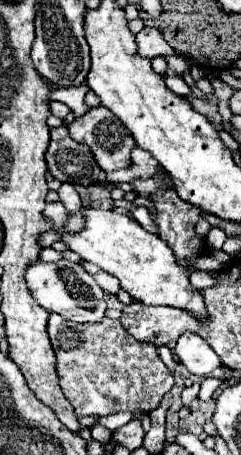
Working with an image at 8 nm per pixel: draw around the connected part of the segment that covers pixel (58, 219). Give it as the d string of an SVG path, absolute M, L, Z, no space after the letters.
M48 202L44 214L54 222L54 228L60 228L66 222L66 208L62 202Z

